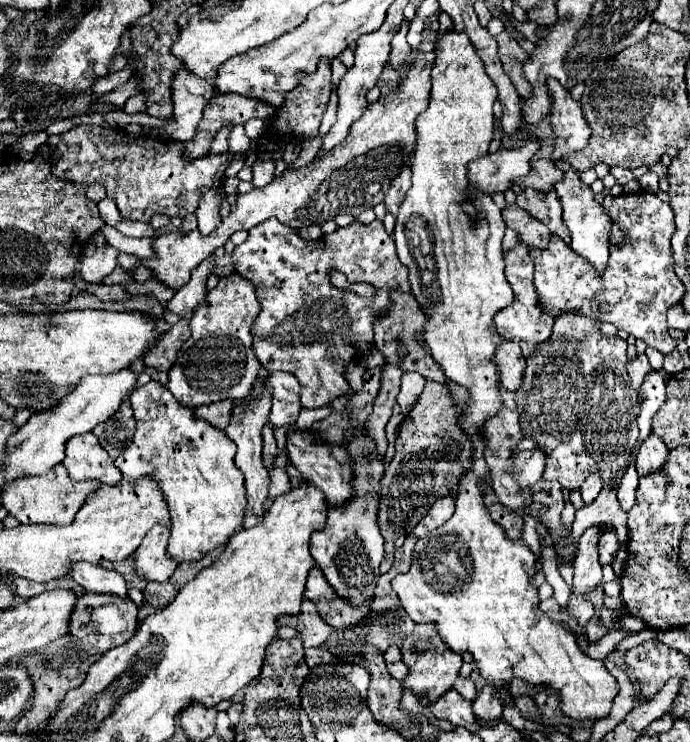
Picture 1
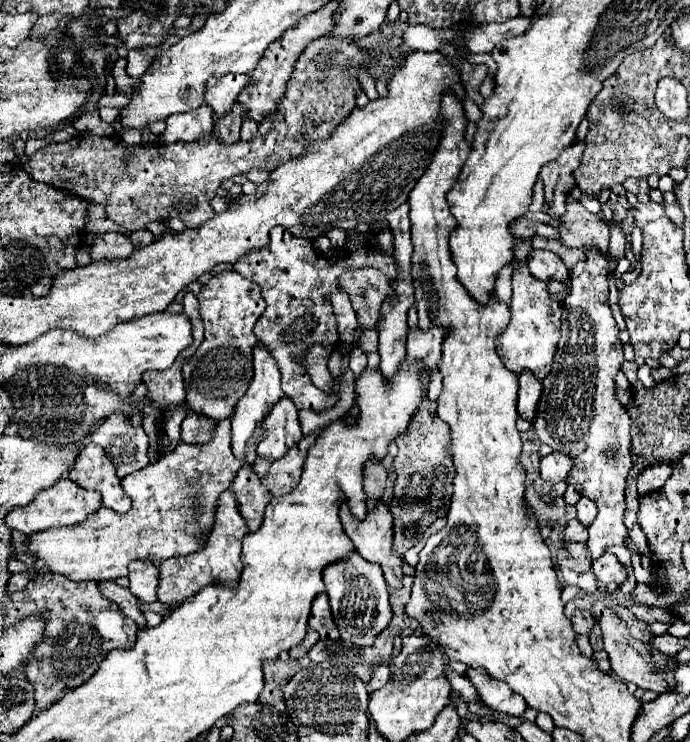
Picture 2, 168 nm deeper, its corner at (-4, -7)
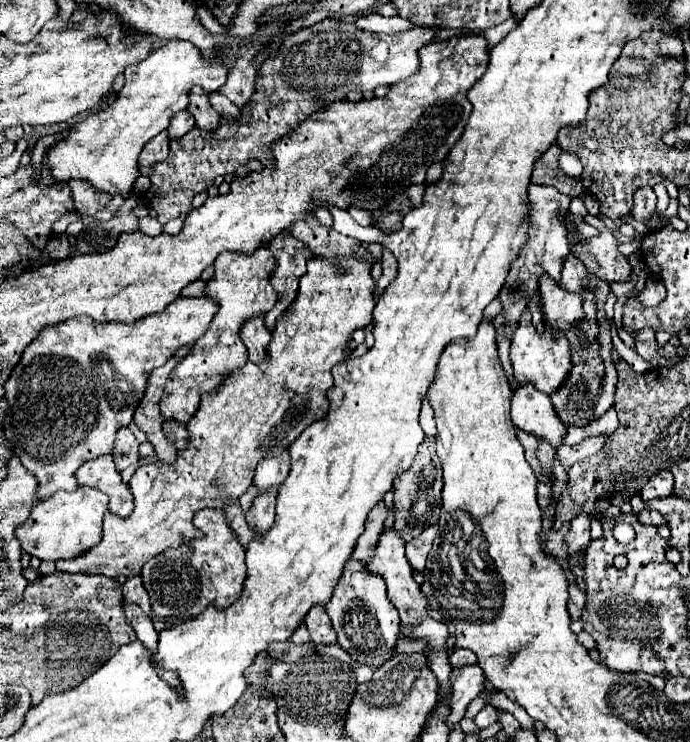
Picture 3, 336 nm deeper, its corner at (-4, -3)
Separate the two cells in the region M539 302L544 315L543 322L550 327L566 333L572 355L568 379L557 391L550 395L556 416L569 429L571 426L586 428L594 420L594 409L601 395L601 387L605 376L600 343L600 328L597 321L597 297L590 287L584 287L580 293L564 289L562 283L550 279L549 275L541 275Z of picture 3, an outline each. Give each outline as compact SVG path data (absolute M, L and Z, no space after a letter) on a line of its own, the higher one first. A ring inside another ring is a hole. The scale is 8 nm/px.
M546 274L540 277L538 291L543 322L549 323L550 327L566 333L584 319L580 293L564 289L562 283Z
M584 287L580 291L582 310L585 314L581 322L577 322L571 330L566 332L566 337L572 355L568 379L557 391L550 395L556 416L560 417L561 423L569 429L571 426L586 428L594 420L594 409L601 395L601 387L605 376L605 363L603 362L600 343L600 328L597 321L597 297L590 287Z

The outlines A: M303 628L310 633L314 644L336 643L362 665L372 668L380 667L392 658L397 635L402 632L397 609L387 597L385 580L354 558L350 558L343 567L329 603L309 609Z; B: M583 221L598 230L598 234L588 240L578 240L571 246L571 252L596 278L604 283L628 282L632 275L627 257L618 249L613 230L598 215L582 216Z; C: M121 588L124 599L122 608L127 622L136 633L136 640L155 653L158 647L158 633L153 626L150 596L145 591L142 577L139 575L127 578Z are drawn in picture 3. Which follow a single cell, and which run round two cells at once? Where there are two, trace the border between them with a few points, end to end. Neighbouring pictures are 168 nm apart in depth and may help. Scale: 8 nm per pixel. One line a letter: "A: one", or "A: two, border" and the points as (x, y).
A: two, border (325, 605), (325, 613), (332, 625), (332, 629), (336, 633), (336, 642)
B: one
C: two, border (124, 602), (134, 602), (150, 615)

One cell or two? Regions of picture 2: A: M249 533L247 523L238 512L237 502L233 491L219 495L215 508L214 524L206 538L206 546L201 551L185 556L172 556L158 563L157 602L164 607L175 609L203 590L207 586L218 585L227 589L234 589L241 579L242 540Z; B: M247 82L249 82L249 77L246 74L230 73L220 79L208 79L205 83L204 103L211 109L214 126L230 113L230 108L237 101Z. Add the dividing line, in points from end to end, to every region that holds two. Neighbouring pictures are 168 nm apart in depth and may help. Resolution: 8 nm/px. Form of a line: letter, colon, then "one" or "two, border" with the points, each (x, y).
A: one
B: one

